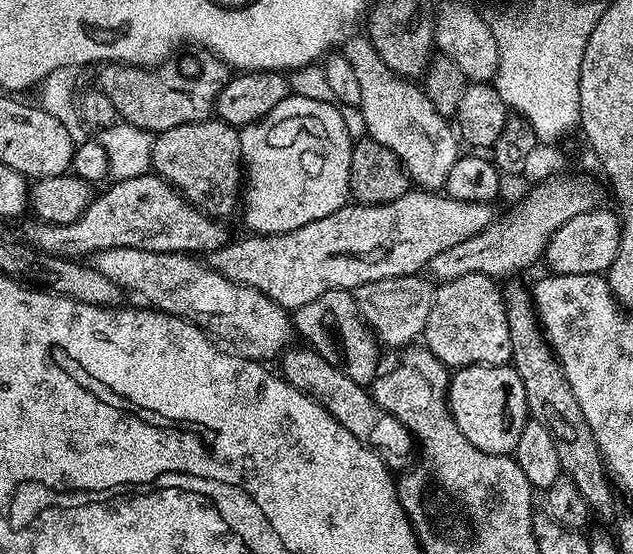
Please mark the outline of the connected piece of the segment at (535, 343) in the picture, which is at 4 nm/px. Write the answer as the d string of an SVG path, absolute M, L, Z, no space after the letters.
M523 285L506 286L503 289L503 302L509 319L510 364L515 366L517 375L521 375L521 383L525 383L527 412L537 423L541 423L541 427L545 427L545 431L549 431L549 435L553 435L553 444L557 446L557 456L561 459L563 473L573 479L588 510L594 516L596 513L601 520L610 522L616 516L615 495L611 491L613 483L606 468L603 468L593 431L589 423L585 423L585 415L581 415L581 403L577 403L577 395L573 395L563 368L555 358L555 352L551 350L550 343L539 328L539 317L535 313L535 303L531 300L531 289Z

